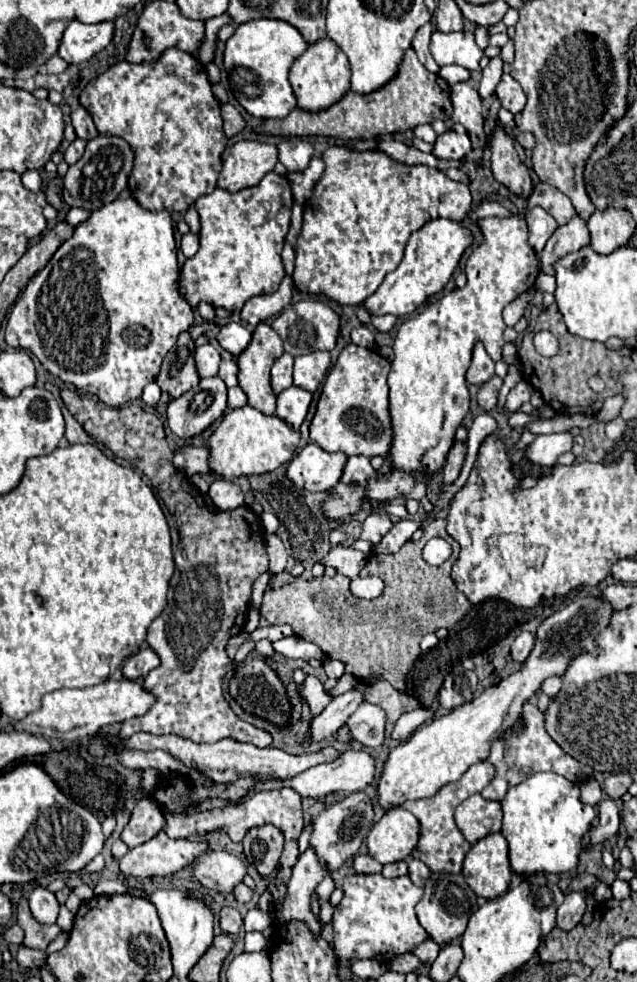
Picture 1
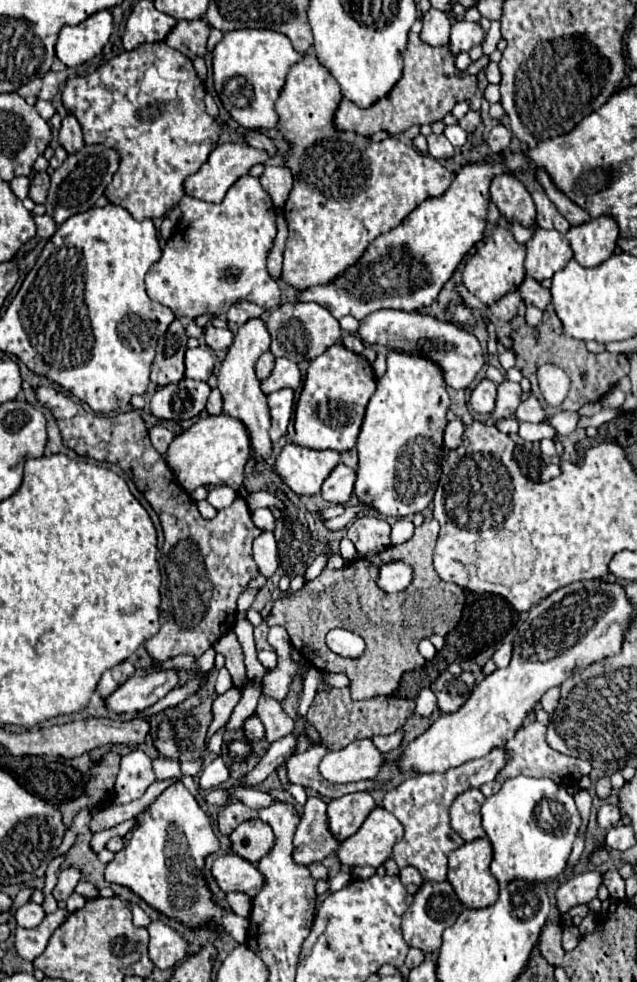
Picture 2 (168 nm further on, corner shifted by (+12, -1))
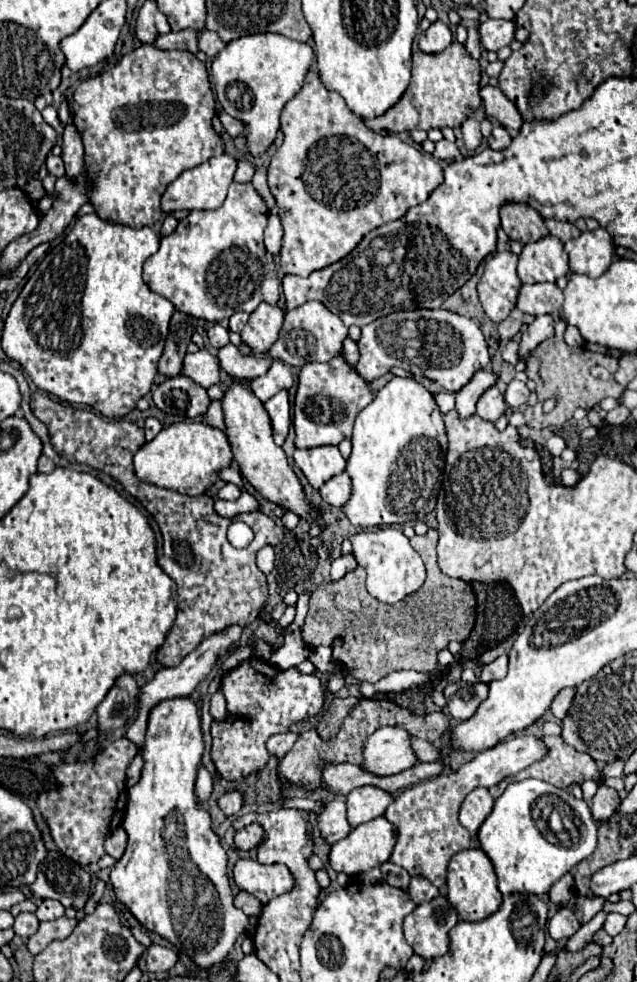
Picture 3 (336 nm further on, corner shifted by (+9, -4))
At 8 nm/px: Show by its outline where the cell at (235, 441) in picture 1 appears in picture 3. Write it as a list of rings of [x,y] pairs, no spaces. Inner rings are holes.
[[[182,421],[162,429],[158,437],[148,441],[134,457],[134,469],[142,481],[184,495],[204,495],[220,479],[220,471],[232,463],[234,455],[228,437],[222,429],[216,429],[204,421]]]

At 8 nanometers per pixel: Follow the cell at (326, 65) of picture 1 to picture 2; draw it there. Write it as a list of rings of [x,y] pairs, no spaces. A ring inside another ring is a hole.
[[[305,54],[301,62],[291,66],[287,82],[275,102],[275,112],[279,116],[279,134],[289,142],[283,164],[293,174],[293,188],[283,212],[289,224],[289,238],[283,254],[281,278],[297,290],[333,282],[333,278],[343,274],[361,258],[365,248],[379,234],[395,228],[425,198],[443,194],[453,180],[453,174],[433,156],[421,154],[419,150],[391,136],[381,142],[373,142],[367,136],[337,130],[333,126],[333,118],[341,98],[341,88],[329,74],[329,70],[321,66],[313,54]]]

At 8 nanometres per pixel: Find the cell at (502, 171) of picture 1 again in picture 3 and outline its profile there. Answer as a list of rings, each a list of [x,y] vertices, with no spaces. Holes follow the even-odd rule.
[[[504,203],[500,207],[500,219],[506,235],[524,245],[548,235],[542,215],[526,203]]]

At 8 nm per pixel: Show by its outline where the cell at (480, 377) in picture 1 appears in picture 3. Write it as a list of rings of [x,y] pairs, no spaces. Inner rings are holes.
[[[444,309],[398,311],[380,317],[362,327],[358,347],[360,361],[356,365],[356,371],[366,381],[378,379],[380,375],[388,373],[390,367],[402,367],[416,379],[432,379],[444,389],[456,393],[476,375],[476,371],[490,365],[488,345],[480,327],[472,319]]]

